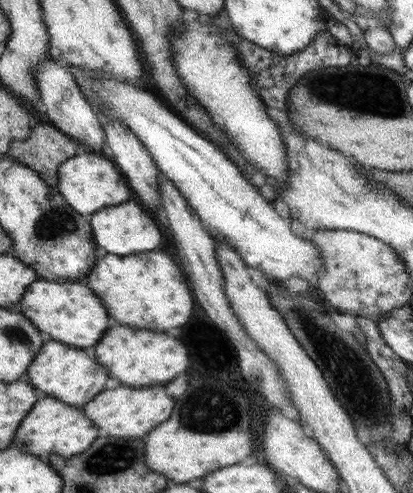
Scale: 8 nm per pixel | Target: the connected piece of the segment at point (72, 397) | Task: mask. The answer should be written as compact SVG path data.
M53 339L41 345L40 352L33 358L25 375L37 390L43 390L48 396L77 408L88 405L89 401L105 390L105 382L111 377L108 370L96 361L92 349L67 346Z

